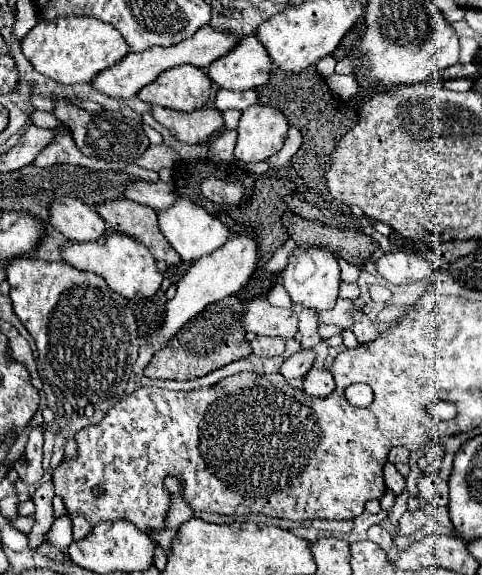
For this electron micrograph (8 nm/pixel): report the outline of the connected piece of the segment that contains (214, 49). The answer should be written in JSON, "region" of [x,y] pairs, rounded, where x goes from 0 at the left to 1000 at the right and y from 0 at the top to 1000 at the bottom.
{"region":[[[434,45],[413,49],[392,70],[380,70],[371,77],[359,80],[317,80],[309,87],[297,90],[268,90],[263,97],[255,97],[239,115],[210,122],[210,129],[201,129],[189,146],[197,157],[205,157],[218,167],[230,167],[239,174],[263,174],[272,167],[284,163],[284,157],[293,157],[297,150],[305,150],[309,143],[317,143],[334,125],[376,115],[376,111],[396,111],[409,118],[429,118],[442,104],[467,97],[471,90],[479,90],[488,83],[488,77],[500,70],[500,63],[488,63],[471,52],[454,52]]]}

